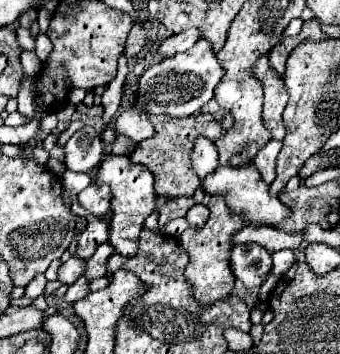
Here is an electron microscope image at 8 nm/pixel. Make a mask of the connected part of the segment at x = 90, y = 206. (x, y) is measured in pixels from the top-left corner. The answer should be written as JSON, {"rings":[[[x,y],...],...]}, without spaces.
{"rings":[[[90,184],[86,190],[78,194],[78,204],[94,218],[100,218],[104,216],[104,212],[110,210],[110,188]]]}

